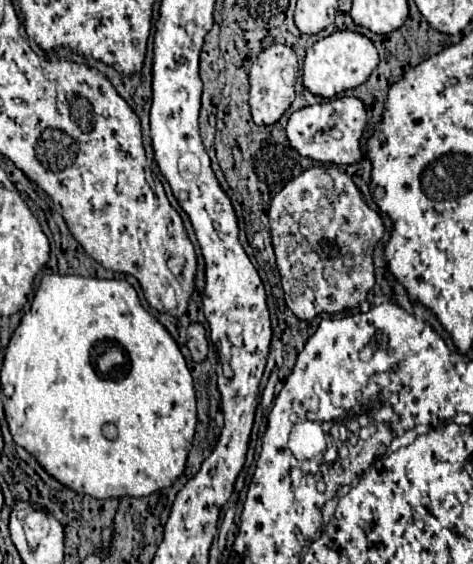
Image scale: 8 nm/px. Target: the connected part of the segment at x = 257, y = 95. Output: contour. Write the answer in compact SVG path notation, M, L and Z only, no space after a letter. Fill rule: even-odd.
M272 44L258 54L258 60L250 70L250 108L256 124L274 124L284 114L284 110L294 100L296 76L298 76L298 62L290 46Z

